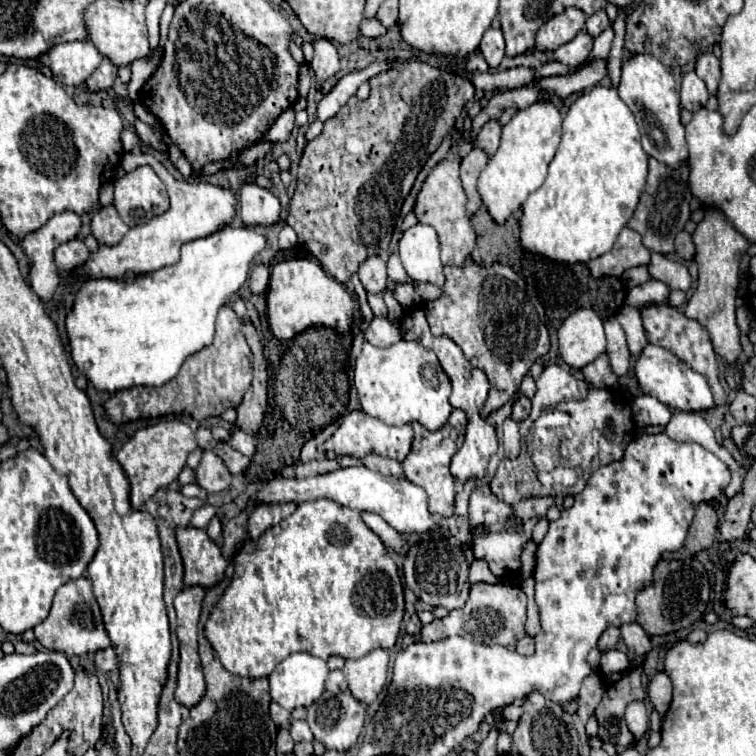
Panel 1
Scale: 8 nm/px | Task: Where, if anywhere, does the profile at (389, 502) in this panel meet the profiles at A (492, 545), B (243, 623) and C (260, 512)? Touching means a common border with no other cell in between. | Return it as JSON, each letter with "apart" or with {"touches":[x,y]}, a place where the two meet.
{"A":"apart","B":{"touches":[334,501]},"C":{"touches":[278,503]}}

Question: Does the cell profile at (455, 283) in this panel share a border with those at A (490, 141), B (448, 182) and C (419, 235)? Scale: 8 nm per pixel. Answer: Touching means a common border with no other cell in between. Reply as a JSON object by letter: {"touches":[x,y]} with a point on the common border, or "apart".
{"A":"apart","B":{"touches":[455,265]},"C":{"touches":[444,275]}}

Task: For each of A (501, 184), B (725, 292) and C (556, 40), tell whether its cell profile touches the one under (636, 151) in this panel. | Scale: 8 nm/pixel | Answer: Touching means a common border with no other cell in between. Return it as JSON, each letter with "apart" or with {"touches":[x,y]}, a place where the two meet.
{"A":{"touches":[548,164]},"B":"apart","C":"apart"}

